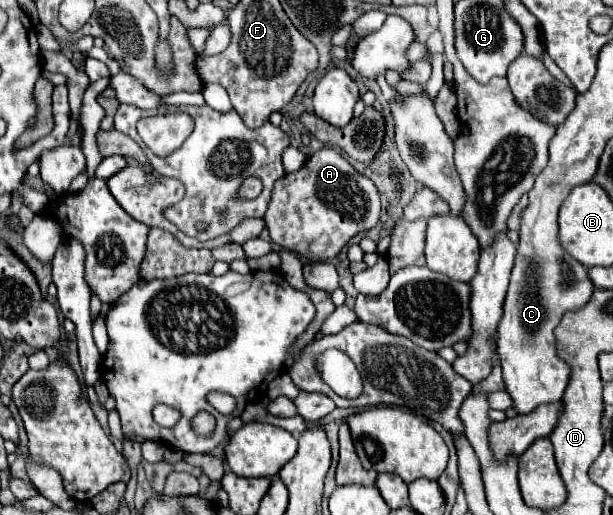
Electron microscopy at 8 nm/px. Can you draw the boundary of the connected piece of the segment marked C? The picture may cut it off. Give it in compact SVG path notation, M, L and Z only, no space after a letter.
M517 255L515 257L509 291L503 305L503 319L499 323L499 333L497 333L497 353L503 367L505 391L511 395L513 409L519 415L531 413L537 405L561 401L565 387L569 383L571 369L563 359L557 357L553 329L559 325L565 311L583 307L589 301L591 293L593 293L593 287L587 275L587 267L571 259L569 255L567 255L567 261L565 261L565 255Z

